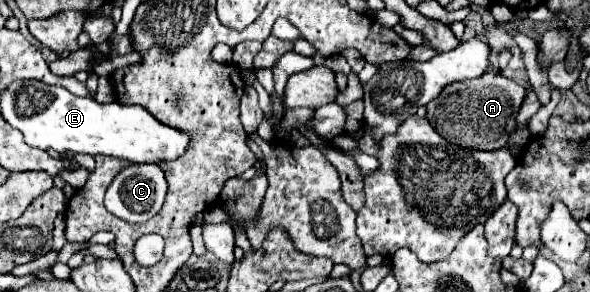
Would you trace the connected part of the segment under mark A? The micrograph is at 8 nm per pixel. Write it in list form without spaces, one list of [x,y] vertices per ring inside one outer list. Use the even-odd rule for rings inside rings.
[[[485,72],[477,78],[477,88],[459,88],[459,84],[447,86],[439,98],[427,104],[427,120],[451,144],[471,150],[499,150],[507,146],[509,136],[515,132],[515,114],[519,114],[525,96],[527,90],[515,80],[499,72]]]

